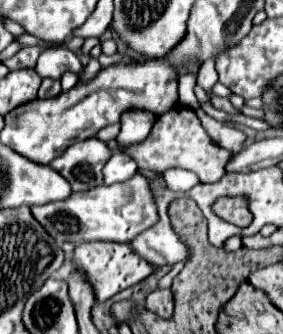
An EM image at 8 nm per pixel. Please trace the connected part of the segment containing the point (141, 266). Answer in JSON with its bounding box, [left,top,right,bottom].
[72,242,154,302]

